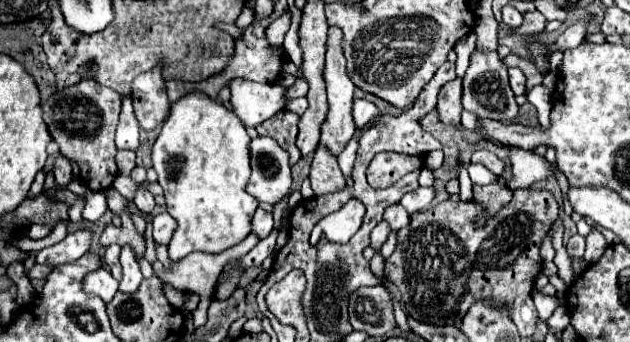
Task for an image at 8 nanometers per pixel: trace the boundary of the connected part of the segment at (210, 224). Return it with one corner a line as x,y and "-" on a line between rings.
188,93
176,101
170,109
168,119
160,131
160,137
152,149
152,163
158,173
158,183
164,189
166,211
176,219
178,227
168,243
168,257
176,263
190,255
192,251
222,253
250,235
252,217
258,207
258,201
244,191
250,177
250,137
242,121
224,105
208,99
206,95

